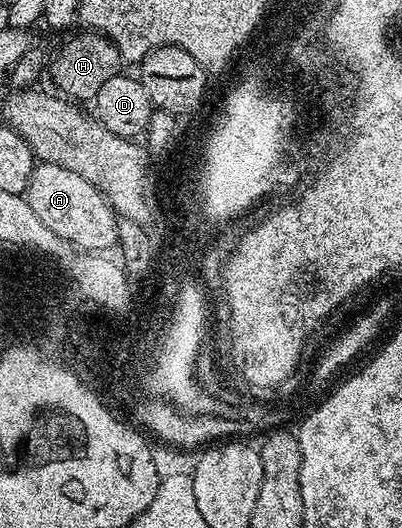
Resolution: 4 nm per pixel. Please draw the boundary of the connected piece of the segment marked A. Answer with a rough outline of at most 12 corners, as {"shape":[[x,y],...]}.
{"shape":[[39,162],[25,197],[57,236],[107,252],[119,238],[103,193]]}

